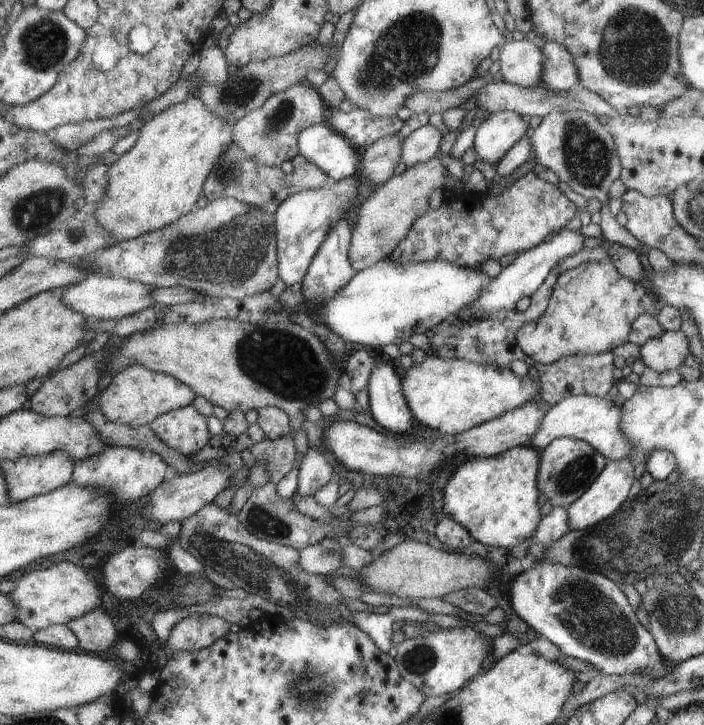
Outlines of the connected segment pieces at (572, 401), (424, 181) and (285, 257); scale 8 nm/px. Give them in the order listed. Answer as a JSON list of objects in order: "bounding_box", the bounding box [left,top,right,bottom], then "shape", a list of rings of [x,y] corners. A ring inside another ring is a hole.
[{"bounding_box":[527,395,633,462],"shape":[[[571,395],[550,405],[549,410],[545,412],[544,419],[541,420],[540,427],[527,444],[539,451],[557,437],[574,438],[593,446],[593,450],[597,450],[608,462],[621,460],[621,458],[627,460],[633,448],[629,440],[625,438],[625,434],[621,432],[620,420],[621,407],[614,405],[610,397]]]},{"bounding_box":[348,156,447,272],"shape":[[[433,156],[421,164],[406,167],[399,175],[393,175],[375,190],[371,190],[367,200],[361,202],[361,206],[357,208],[353,224],[348,250],[349,262],[353,269],[359,272],[380,260],[387,260],[393,248],[405,238],[405,234],[413,226],[413,220],[425,214],[428,195],[436,188],[445,188],[447,173],[440,160]]]},{"bounding_box":[273,175,359,287],"shape":[[[351,175],[337,182],[330,181],[325,188],[301,189],[288,196],[276,208],[273,216],[276,226],[276,256],[279,265],[279,277],[289,287],[304,278],[309,263],[317,254],[317,248],[325,240],[331,224],[339,218],[348,218],[348,210],[356,200],[359,180]]]}]

